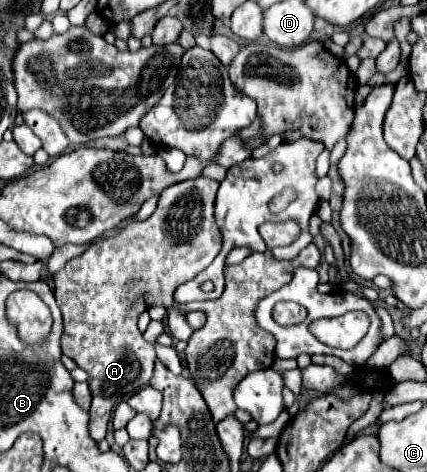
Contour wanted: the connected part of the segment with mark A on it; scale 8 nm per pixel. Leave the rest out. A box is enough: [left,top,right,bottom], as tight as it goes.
[53,176,223,442]

